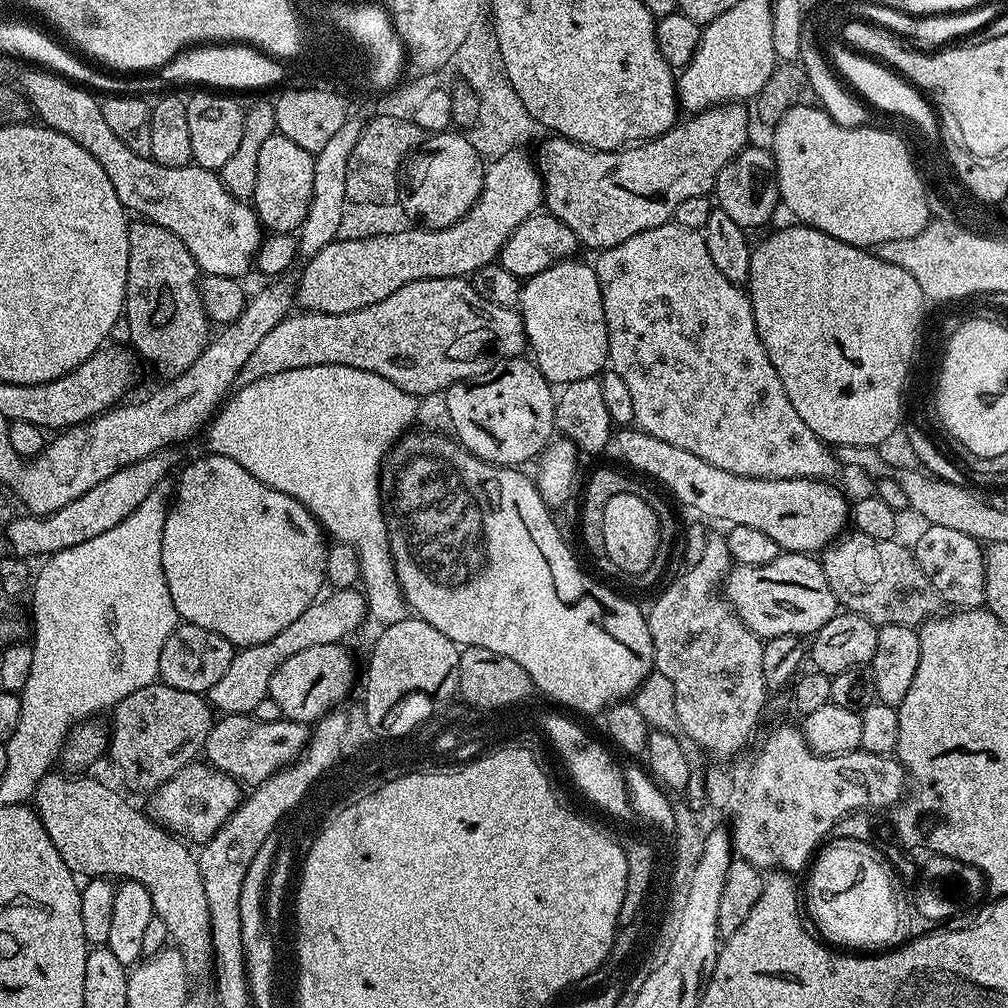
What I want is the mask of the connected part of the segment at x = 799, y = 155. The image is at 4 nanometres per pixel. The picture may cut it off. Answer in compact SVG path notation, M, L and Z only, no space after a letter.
M811 104L786 110L771 132L770 151L776 159L780 204L788 207L799 223L822 230L822 234L830 234L830 238L838 238L855 248L869 250L882 242L894 242L894 238L909 238L919 223L923 223L916 173L910 170L908 156L900 149L896 138L883 136L872 126L840 126L828 117L824 109Z

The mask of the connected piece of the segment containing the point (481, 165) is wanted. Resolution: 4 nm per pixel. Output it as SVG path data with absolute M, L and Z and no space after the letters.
M460 130L429 135L422 148L416 189L408 182L401 183L398 204L412 219L409 221L426 228L445 228L462 219L480 197L486 164L471 139Z

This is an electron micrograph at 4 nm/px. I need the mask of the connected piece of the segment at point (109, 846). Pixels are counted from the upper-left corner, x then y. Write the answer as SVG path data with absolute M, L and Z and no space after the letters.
M57 770L49 771L36 787L34 797L34 807L36 809L36 817L42 822L42 826L46 830L46 834L50 834L50 842L54 842L54 850L58 850L58 854L62 854L62 862L66 862L66 866L72 873L80 878L123 878L124 880L133 880L142 886L146 886L146 890L150 894L150 902L152 903L152 911L166 926L168 931L168 939L175 947L180 949L182 958L186 962L189 973L196 974L209 967L212 963L212 935L210 934L210 906L206 906L206 886L202 882L202 874L200 873L200 861L187 848L189 845L185 843L179 835L173 834L169 829L159 825L152 819L151 815L139 812L134 805L128 800L123 800L118 793L112 788L107 788L100 780L95 780L92 776L80 776L84 774L72 774L76 776L63 776Z

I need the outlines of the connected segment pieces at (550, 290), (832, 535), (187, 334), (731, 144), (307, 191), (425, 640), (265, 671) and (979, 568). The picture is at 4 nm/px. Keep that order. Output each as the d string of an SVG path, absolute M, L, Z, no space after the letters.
M580 258L563 260L542 274L534 274L523 281L518 311L524 323L524 338L540 373L553 386L578 382L582 378L599 377L608 364L608 323L602 306L602 290L591 263L583 264Z
M632 426L621 427L615 433L614 448L615 444L629 469L637 468L653 476L686 507L712 520L725 520L728 526L737 524L762 530L762 534L774 538L784 552L819 553L845 531L844 523L847 525L850 520L849 497L843 491L840 493L835 483L826 480L771 480L730 474L730 470L718 470L718 466L702 462L702 458L698 458L698 454L690 454L690 450L670 446L670 442L662 442L649 432L641 432Z
M143 218L129 223L122 320L128 323L127 343L141 361L156 364L157 374L164 376L160 378L180 376L190 370L208 345L210 321L200 297L201 279L200 267L194 262L190 250L186 250L170 230L150 224Z
M743 103L720 104L716 108L707 108L705 112L697 112L689 115L688 120L681 119L672 125L672 129L663 132L657 136L655 140L646 140L643 142L633 143L631 146L616 148L613 152L598 152L594 148L585 148L583 144L575 144L573 140L565 140L563 136L553 135L552 140L548 140L540 148L540 153L535 153L534 159L540 169L540 181L544 185L543 207L554 217L558 218L566 226L570 226L570 230L574 230L577 241L581 245L584 244L588 248L596 248L595 250L603 250L618 246L618 242L626 242L626 238L634 238L634 234L638 234L647 228L654 226L662 226L669 223L675 217L678 202L686 202L686 198L698 198L699 196L708 196L715 189L716 176L722 170L722 166L726 166L736 157L743 148L749 147L748 140L748 116L750 120L750 112L748 112Z
M274 134L262 142L262 150L258 150L258 178L254 185L251 205L261 225L269 233L295 233L300 223L306 218L306 210L310 210L310 198L314 194L314 162L313 153L302 150L290 138Z
M409 618L402 622L394 622L383 629L384 632L376 640L372 648L372 657L368 660L368 677L364 680L362 696L368 702L369 720L373 725L383 728L385 720L391 715L392 708L400 704L400 700L408 700L415 692L432 692L432 688L440 688L440 696L448 695L458 678L461 649L442 630L434 630L425 620Z
M338 588L329 591L327 594L321 595L309 608L302 610L302 614L298 614L298 618L294 618L294 622L290 622L290 626L286 626L286 630L281 630L278 634L274 634L274 638L270 638L270 642L262 642L237 651L235 658L232 659L230 666L226 669L226 674L222 674L222 678L218 678L218 682L214 682L214 686L206 693L209 705L217 713L230 716L255 713L258 702L268 699L268 683L270 678L274 678L274 670L278 670L278 666L282 666L282 662L286 662L286 658L290 658L293 654L298 654L298 650L310 650L310 646L330 646L331 644L347 641L347 636L363 620L366 620L368 603L363 591L356 588Z
M928 524L925 532L914 543L914 555L922 574L930 578L930 586L938 590L945 605L953 604L956 610L983 608L986 598L985 549L981 541L962 534L962 530L950 530L947 526Z

